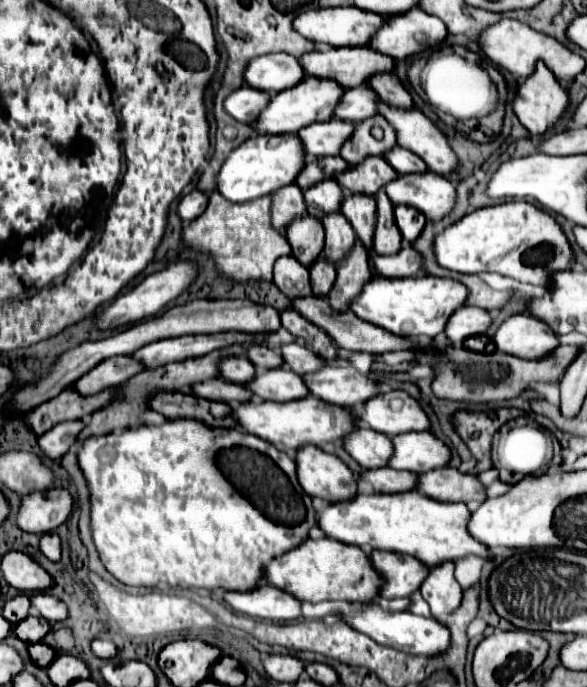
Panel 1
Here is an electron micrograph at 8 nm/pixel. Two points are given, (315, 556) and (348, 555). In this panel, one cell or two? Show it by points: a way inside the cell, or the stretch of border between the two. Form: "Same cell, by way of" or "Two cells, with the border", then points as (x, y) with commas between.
Same cell, by way of (332, 560)

